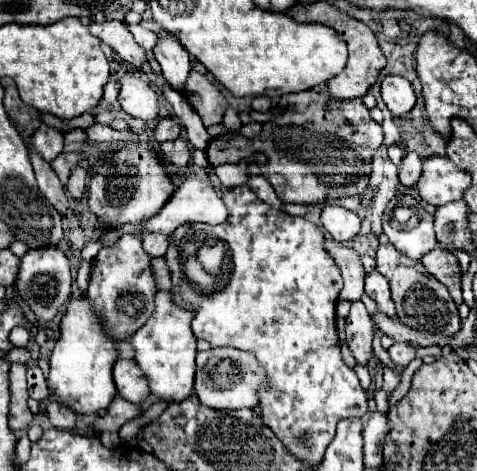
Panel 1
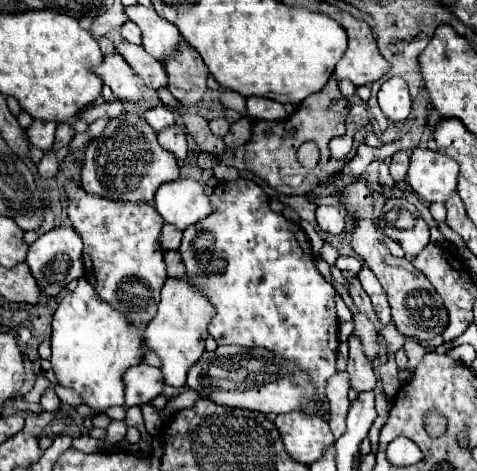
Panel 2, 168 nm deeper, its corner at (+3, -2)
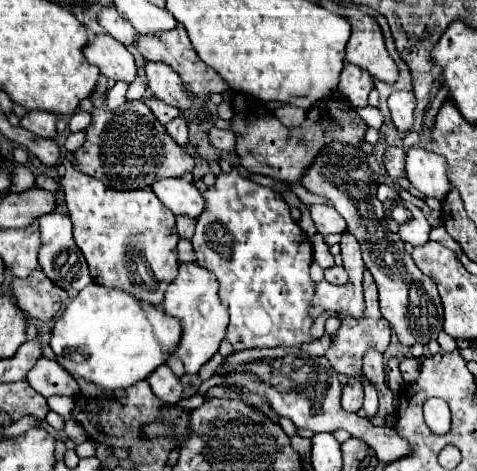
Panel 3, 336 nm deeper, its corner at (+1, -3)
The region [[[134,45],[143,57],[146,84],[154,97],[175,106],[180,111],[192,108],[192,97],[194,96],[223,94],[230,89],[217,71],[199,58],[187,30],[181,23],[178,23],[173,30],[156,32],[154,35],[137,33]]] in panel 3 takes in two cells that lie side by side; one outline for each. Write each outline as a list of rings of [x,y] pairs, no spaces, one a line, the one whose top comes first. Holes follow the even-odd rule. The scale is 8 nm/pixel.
[[[178,23],[173,30],[156,32],[154,35],[137,33],[134,45],[137,52],[143,57],[144,63],[160,62],[170,66],[181,77],[182,84],[187,87],[191,97],[208,96],[214,93],[223,94],[230,89],[227,82],[217,74],[217,71],[207,66],[199,58],[191,39],[189,39],[187,30],[181,23]]]
[[[160,62],[144,63],[145,79],[155,98],[175,106],[180,111],[192,108],[192,97],[181,77],[166,64]]]

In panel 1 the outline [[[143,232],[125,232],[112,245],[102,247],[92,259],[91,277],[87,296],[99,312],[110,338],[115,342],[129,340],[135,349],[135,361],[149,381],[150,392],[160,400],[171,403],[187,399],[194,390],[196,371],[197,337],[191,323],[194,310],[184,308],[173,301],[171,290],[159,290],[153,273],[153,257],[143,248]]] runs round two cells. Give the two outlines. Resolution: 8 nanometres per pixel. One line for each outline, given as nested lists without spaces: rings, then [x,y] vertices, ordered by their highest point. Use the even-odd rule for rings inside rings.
[[[123,233],[118,241],[102,247],[91,262],[92,276],[87,296],[115,342],[129,340],[150,319],[155,309],[155,296],[159,289],[153,273],[153,257],[143,248],[143,234]]]
[[[158,290],[152,316],[129,338],[135,349],[135,361],[149,381],[150,392],[160,400],[180,402],[194,390],[197,356],[197,337],[191,327],[194,317],[194,310],[173,301],[171,290]]]

